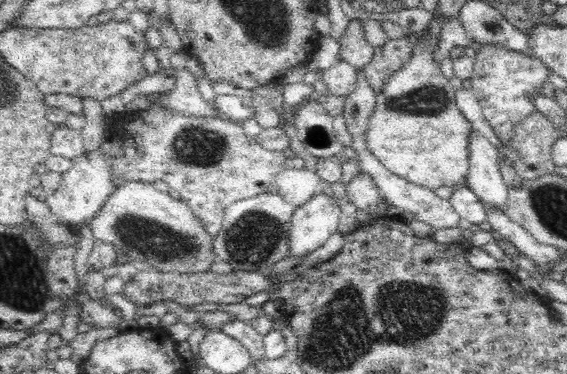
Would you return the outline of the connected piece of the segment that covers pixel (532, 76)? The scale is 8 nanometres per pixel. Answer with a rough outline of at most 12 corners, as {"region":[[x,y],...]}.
{"region":[[483,45],[470,81],[502,145],[538,113],[551,69]]}

